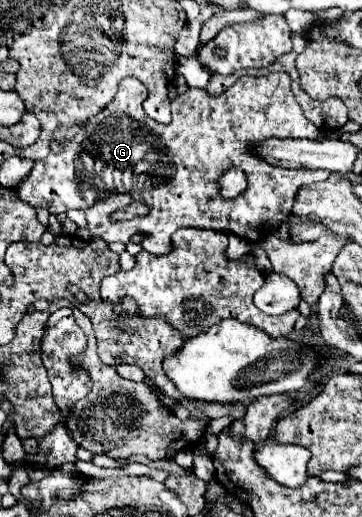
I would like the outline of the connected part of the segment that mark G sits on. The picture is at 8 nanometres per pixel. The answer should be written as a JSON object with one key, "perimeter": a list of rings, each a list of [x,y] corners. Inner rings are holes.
{"perimeter":[[[274,71],[266,77],[240,77],[228,91],[218,97],[208,95],[206,89],[192,89],[172,103],[172,123],[156,123],[150,119],[142,103],[146,99],[146,89],[138,81],[138,119],[126,117],[126,129],[108,129],[108,125],[88,123],[80,129],[74,139],[60,143],[60,153],[50,153],[46,159],[34,163],[30,175],[16,187],[16,195],[32,205],[34,209],[46,209],[52,215],[66,213],[70,209],[82,209],[92,225],[92,235],[102,237],[108,243],[120,241],[128,243],[134,235],[142,237],[144,249],[150,253],[168,253],[170,235],[184,227],[204,227],[232,231],[248,241],[260,241],[270,233],[270,225],[282,223],[288,219],[294,203],[294,195],[302,185],[312,185],[328,179],[328,171],[308,171],[308,169],[284,169],[268,165],[264,159],[254,155],[258,143],[266,139],[322,139],[324,133],[304,117],[302,107],[298,105],[292,87],[292,79],[284,71]],[[228,167],[240,167],[248,175],[246,191],[236,199],[222,199],[216,193],[216,181],[222,171]],[[132,201],[148,205],[150,213],[146,217],[136,217],[132,221],[112,221],[112,215]]]}

